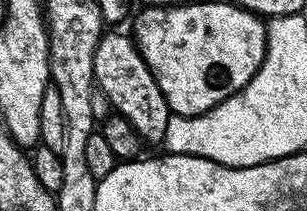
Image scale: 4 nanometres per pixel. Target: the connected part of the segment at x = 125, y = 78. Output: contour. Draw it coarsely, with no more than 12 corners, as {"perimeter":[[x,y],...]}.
{"perimeter":[[133,36],[98,40],[94,79],[143,142],[172,115]]}

